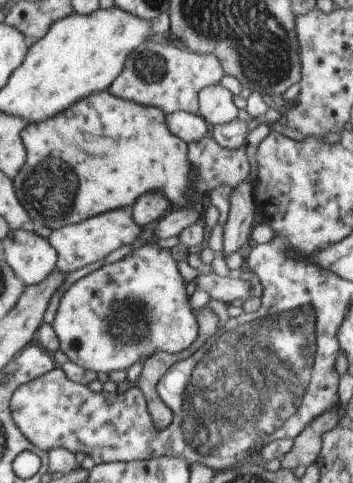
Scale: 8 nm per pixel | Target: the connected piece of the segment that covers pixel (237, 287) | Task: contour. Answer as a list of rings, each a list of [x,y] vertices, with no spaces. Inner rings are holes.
[[[201,273],[196,278],[196,290],[202,290],[209,294],[210,298],[229,302],[235,298],[241,298],[243,301],[250,300],[254,296],[260,296],[262,288],[258,280],[241,280],[239,278],[221,277],[216,273]]]

